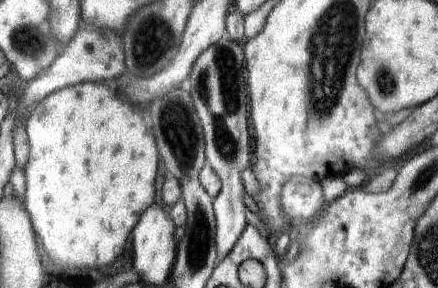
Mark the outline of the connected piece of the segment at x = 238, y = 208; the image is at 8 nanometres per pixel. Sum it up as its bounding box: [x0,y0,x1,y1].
[186,34,253,262]

